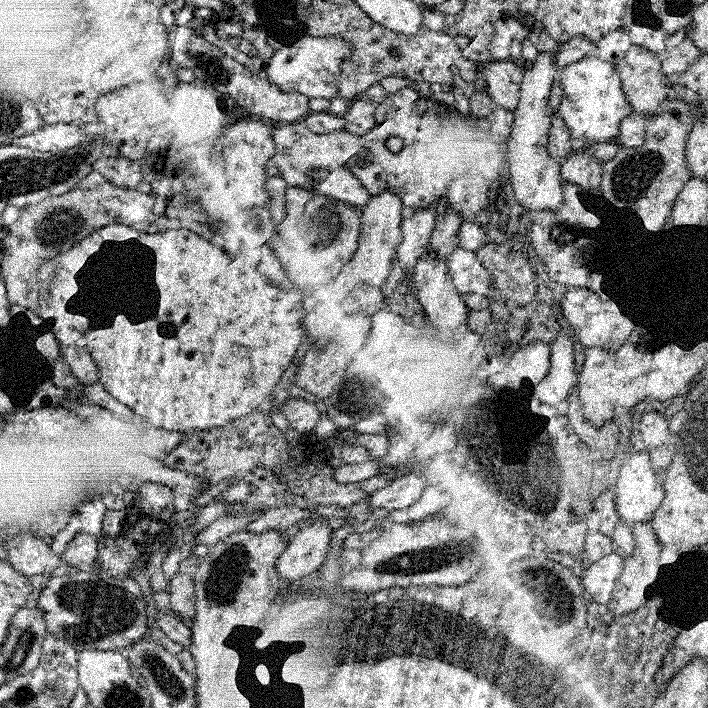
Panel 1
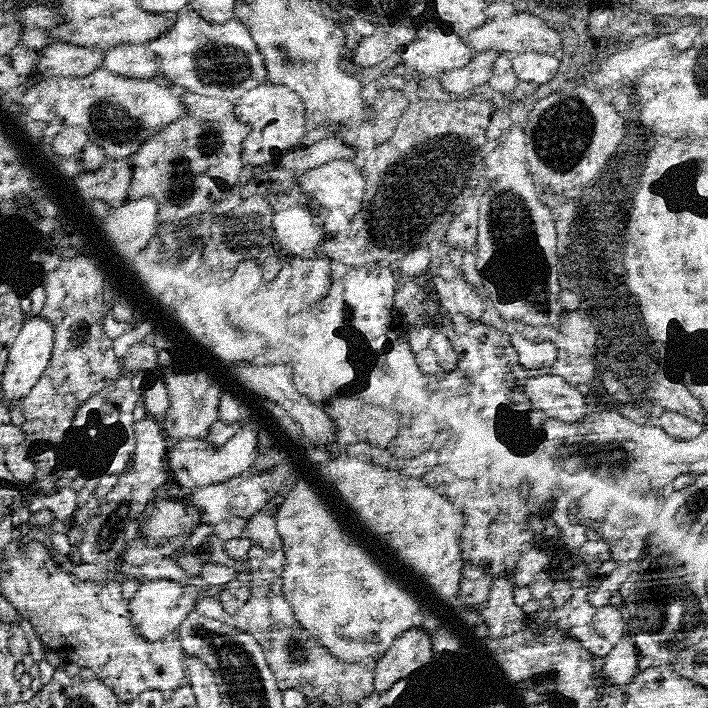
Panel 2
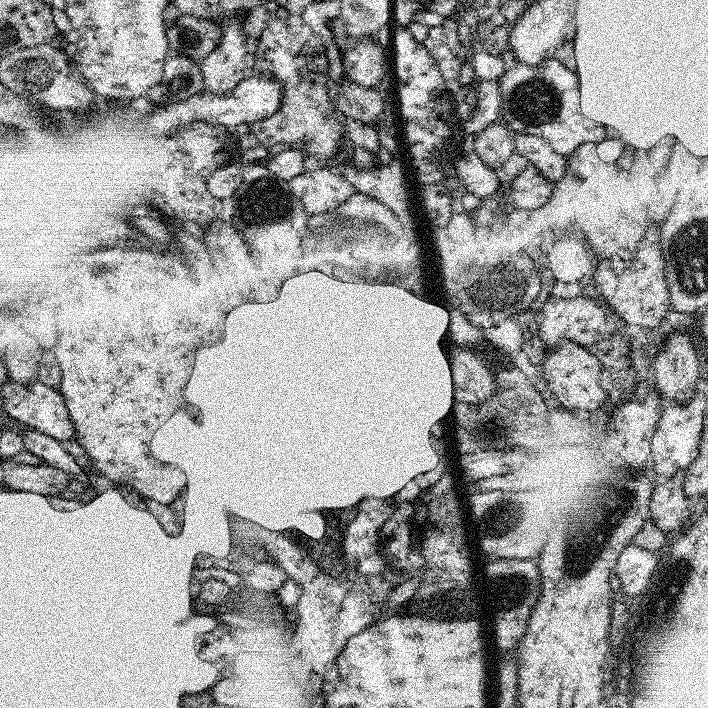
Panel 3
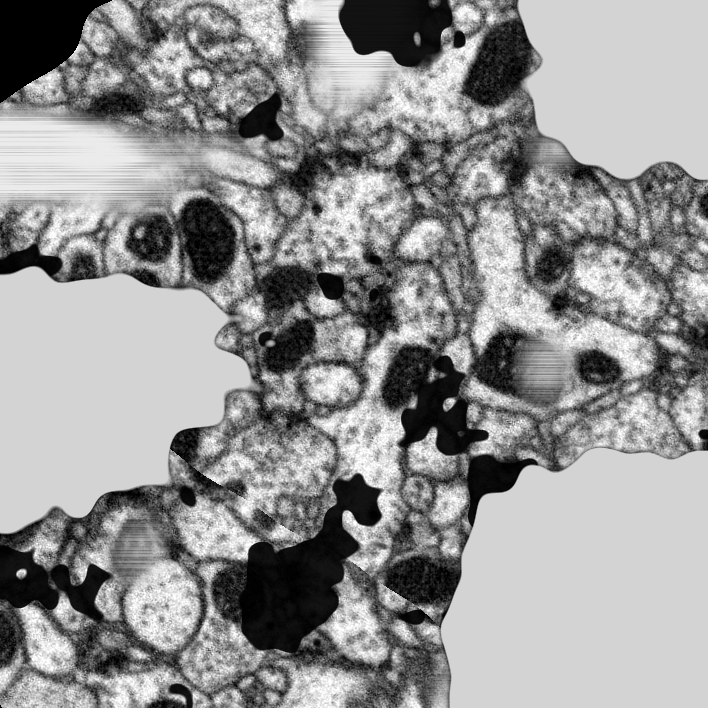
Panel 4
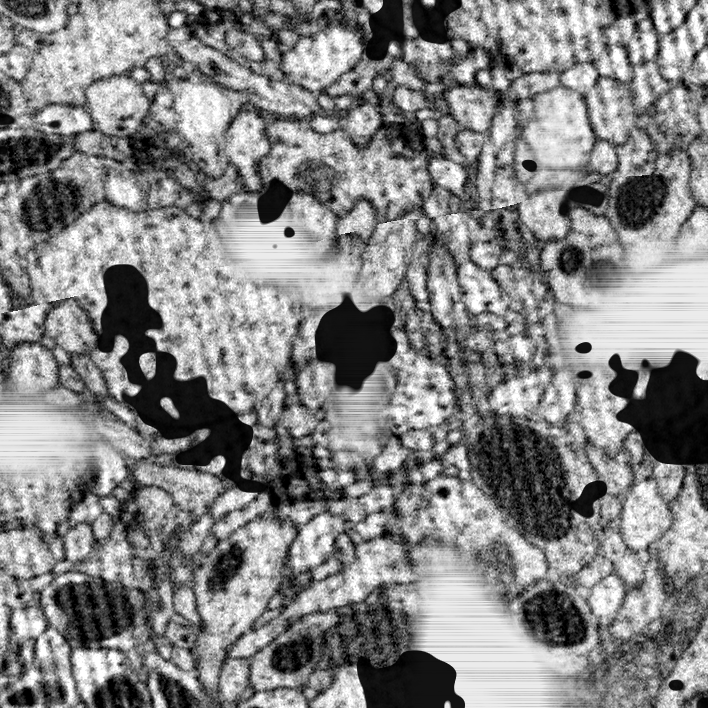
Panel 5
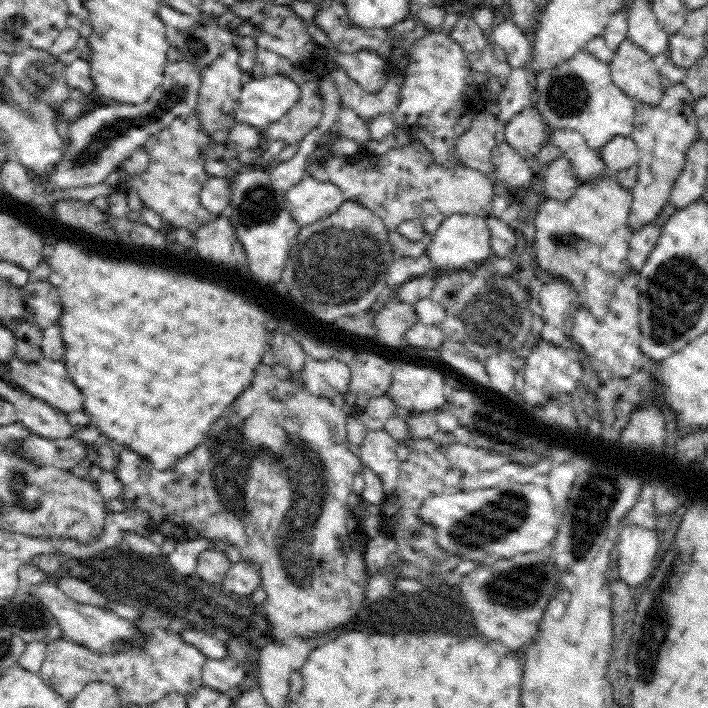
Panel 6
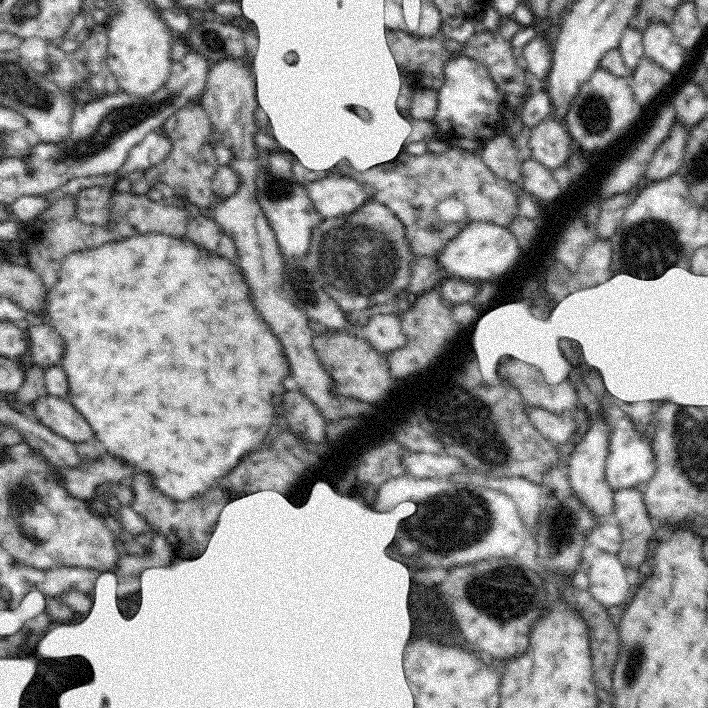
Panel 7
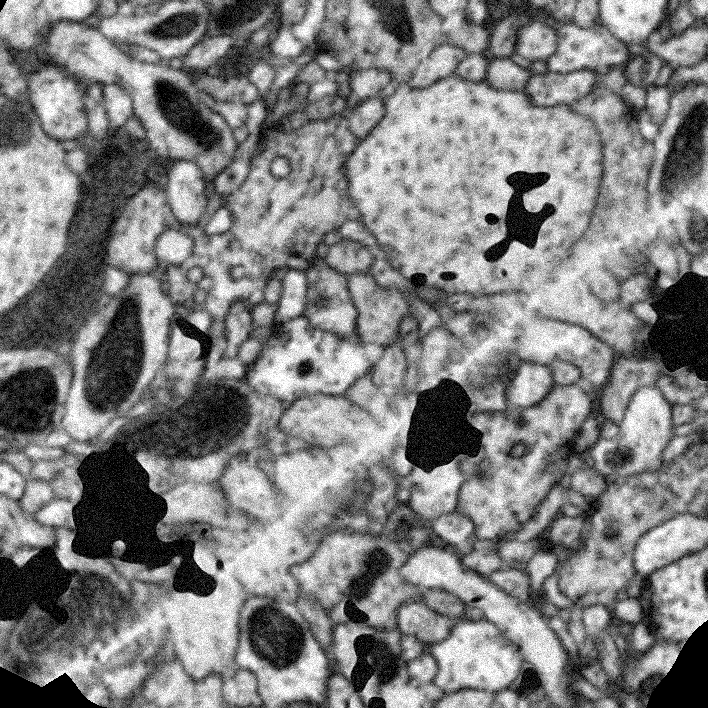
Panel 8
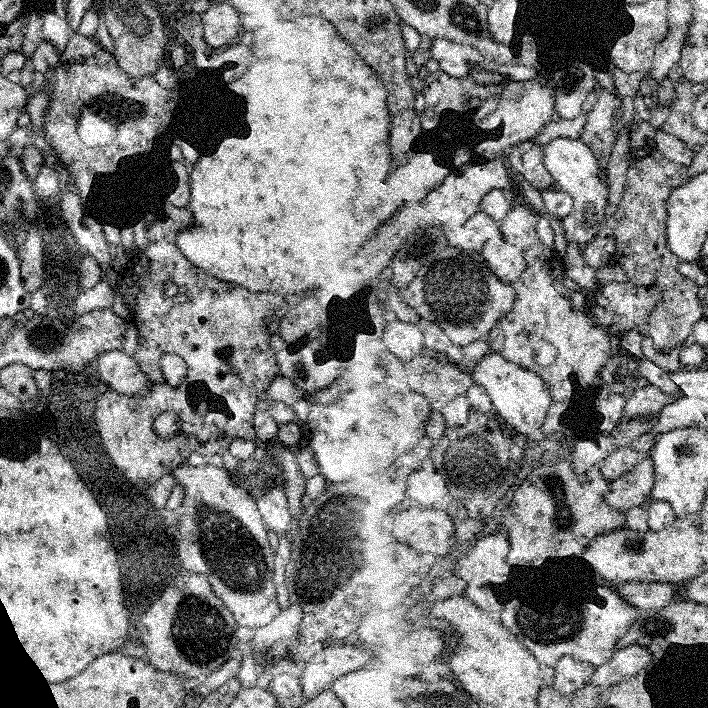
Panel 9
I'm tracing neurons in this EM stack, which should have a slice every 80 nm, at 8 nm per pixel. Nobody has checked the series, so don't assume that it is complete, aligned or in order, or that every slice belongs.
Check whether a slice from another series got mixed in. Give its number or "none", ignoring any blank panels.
4

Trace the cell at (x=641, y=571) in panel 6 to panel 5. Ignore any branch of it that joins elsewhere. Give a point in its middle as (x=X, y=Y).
(x=606, y=598)

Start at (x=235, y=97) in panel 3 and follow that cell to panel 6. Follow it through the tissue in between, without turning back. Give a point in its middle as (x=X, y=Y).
(x=263, y=102)

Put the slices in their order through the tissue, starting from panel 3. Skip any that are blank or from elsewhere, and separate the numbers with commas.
3, 6, 7, 9, 8, 2, 1, 5

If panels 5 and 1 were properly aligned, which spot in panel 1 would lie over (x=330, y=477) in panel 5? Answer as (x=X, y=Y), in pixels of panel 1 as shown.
(x=332, y=475)

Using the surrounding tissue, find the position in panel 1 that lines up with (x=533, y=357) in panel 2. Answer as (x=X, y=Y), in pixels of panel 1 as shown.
(x=340, y=548)

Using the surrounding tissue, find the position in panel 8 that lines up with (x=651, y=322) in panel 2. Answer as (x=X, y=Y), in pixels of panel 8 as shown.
(x=69, y=201)

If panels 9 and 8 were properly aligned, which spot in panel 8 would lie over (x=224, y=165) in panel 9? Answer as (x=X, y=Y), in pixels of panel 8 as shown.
(x=434, y=105)

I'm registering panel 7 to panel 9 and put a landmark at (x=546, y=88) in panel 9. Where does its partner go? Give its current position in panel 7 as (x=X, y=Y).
(x=217, y=73)

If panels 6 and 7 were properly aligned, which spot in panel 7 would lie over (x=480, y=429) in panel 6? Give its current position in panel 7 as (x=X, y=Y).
(x=436, y=413)

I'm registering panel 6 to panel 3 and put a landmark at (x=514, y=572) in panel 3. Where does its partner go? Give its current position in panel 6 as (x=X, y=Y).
(x=523, y=564)

